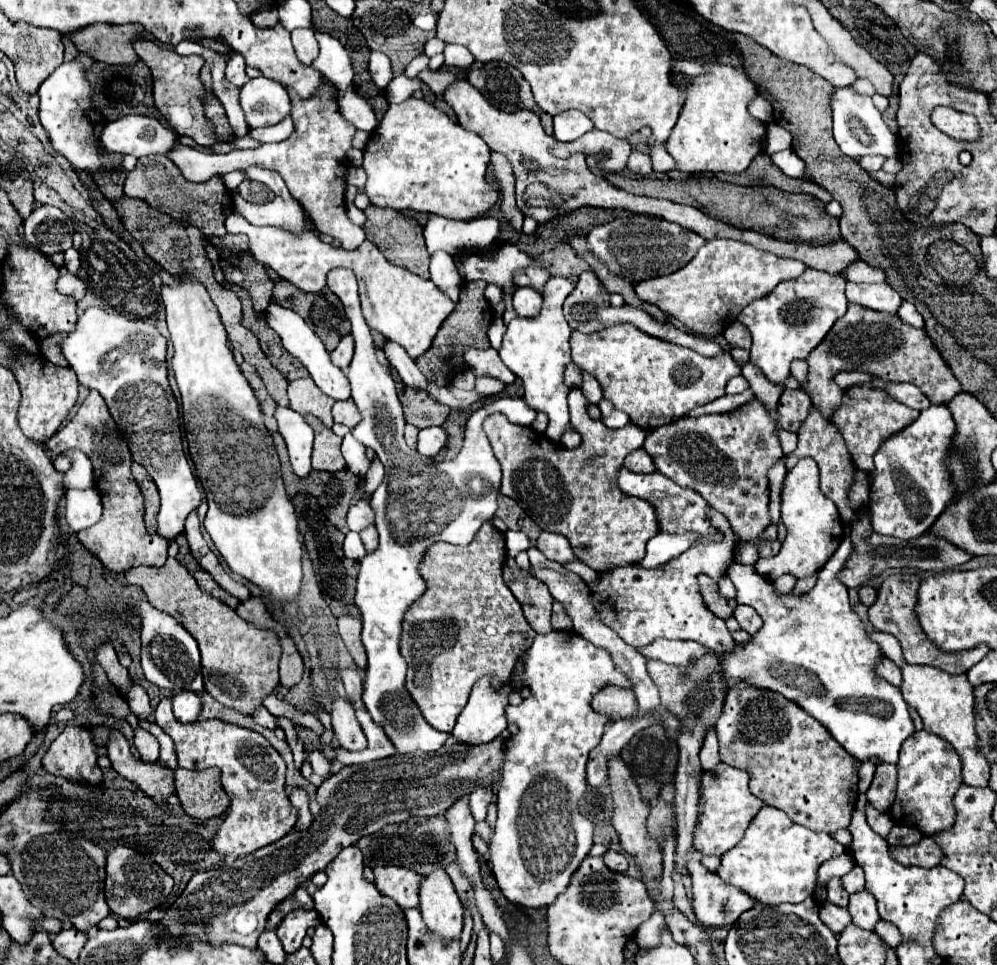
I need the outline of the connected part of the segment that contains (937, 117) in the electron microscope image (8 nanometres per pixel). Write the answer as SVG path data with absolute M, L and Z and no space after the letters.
M939 106L933 110L931 120L939 130L949 134L951 138L957 138L957 140L977 140L979 138L977 120L971 114L963 114L953 108Z

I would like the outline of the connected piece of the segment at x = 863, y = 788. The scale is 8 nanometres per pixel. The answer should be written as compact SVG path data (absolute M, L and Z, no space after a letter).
M863 762L859 768L859 792L867 792L875 774L875 766L871 762Z

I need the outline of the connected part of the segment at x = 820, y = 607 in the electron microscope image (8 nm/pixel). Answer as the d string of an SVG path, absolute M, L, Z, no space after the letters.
M847 536L843 538L839 548L819 570L819 580L815 588L803 596L797 596L793 592L779 594L771 580L757 574L755 566L739 566L737 562L733 562L727 570L727 576L737 588L737 602L753 606L757 614L763 618L761 630L751 640L743 644L735 644L729 654L715 654L713 650L707 650L703 644L697 644L697 642L659 638L649 646L639 648L639 652L645 658L673 664L683 672L687 672L705 654L713 654L719 660L723 682L727 690L739 682L747 682L753 688L779 692L787 700L801 706L815 720L819 720L833 734L833 738L857 760L867 760L871 756L877 756L883 762L895 764L903 740L915 732L915 726L909 716L909 706L905 704L901 696L901 690L891 686L887 680L875 674L875 664L883 658L881 648L867 638L863 624L859 624L859 616L847 604L847 588L835 578L835 574L840 572L845 562L849 560L849 556L851 556L851 538Z

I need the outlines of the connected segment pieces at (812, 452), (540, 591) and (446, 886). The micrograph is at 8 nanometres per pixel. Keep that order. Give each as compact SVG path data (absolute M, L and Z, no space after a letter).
M811 410L809 418L803 422L801 430L799 430L799 446L793 454L786 456L786 469L794 467L799 458L803 456L809 456L813 458L817 464L819 464L819 472L821 472L821 492L831 498L839 510L839 516L841 520L851 520L853 518L853 510L847 506L847 492L849 492L849 486L853 482L853 462L851 462L851 456L847 452L847 446L839 434L839 430L835 428L835 424L831 424L829 420L825 420L817 410Z
M507 558L503 568L505 584L511 588L513 596L523 606L523 614L537 634L549 634L551 628L551 592L543 582L533 578L529 572L521 570L513 558Z
M435 870L421 884L421 916L427 928L441 940L457 940L463 928L463 904L445 870Z

